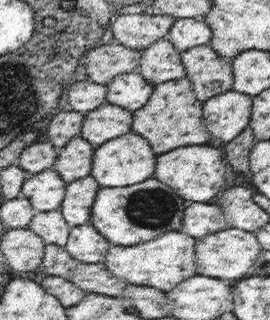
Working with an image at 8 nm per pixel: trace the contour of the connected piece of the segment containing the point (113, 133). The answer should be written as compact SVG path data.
M114 104L99 105L94 111L85 114L81 127L81 138L95 147L122 137L131 131L131 111Z

